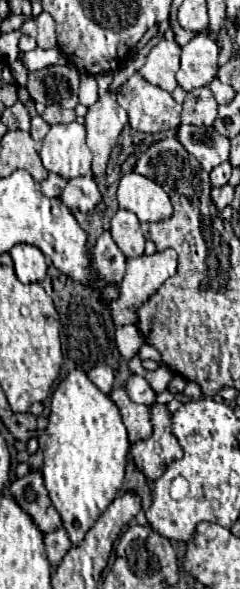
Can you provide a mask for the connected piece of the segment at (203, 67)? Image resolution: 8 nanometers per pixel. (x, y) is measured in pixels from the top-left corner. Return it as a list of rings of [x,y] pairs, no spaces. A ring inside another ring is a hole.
[[[206,33],[194,35],[194,39],[190,39],[182,47],[180,69],[176,73],[178,85],[184,87],[186,91],[208,85],[218,73],[216,61],[218,61],[216,43]]]

